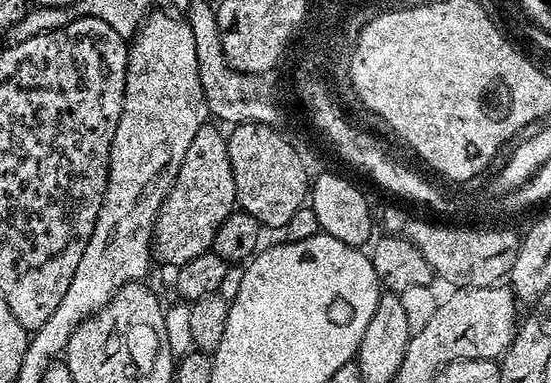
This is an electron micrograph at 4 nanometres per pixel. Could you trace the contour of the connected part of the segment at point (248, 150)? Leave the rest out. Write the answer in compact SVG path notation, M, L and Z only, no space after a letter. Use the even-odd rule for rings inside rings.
M241 122L234 125L227 134L227 156L231 160L231 172L235 176L235 192L237 193L237 206L242 210L246 210L251 216L255 216L255 220L261 222L262 227L280 231L287 224L287 220L291 220L291 216L295 216L295 212L299 212L301 206L306 205L307 195L311 190L311 174L305 171L305 162L301 159L301 154L280 134L280 129L265 126L263 123Z

